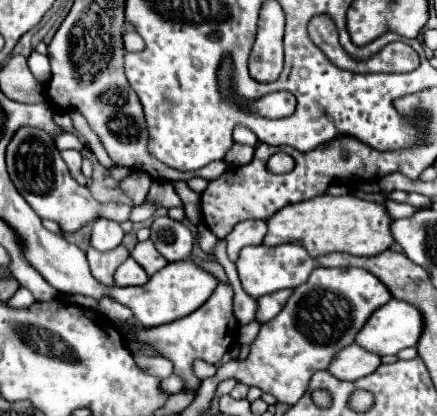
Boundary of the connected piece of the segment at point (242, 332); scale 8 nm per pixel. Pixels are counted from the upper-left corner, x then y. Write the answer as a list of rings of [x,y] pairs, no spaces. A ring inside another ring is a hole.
[[[252,321],[251,323],[240,327],[238,335],[238,343],[251,345],[256,336],[259,333],[261,325],[257,321]]]

